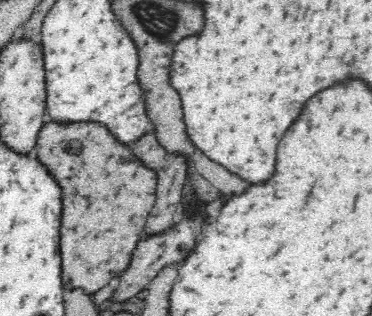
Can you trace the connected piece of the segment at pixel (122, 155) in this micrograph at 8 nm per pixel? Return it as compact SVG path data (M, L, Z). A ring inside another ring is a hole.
M46 121L33 157L62 190L60 258L64 290L82 288L84 294L94 294L128 268L146 216L154 206L156 177L138 166L132 152L118 146L102 126L66 126L62 130L62 126ZM134 214L144 214L144 222L134 222Z

